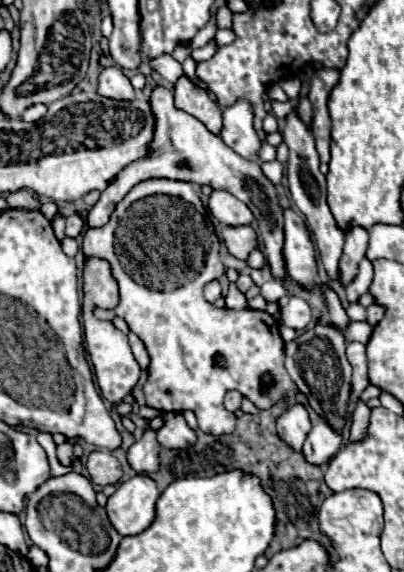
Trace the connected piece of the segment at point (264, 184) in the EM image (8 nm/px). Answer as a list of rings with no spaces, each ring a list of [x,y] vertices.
[[[156,85],[150,95],[150,109],[154,113],[154,141],[150,141],[150,153],[142,157],[142,161],[134,161],[134,165],[126,165],[114,181],[102,191],[98,203],[88,211],[86,223],[88,227],[102,227],[110,219],[116,203],[140,181],[146,179],[174,179],[174,181],[188,181],[196,185],[210,185],[212,189],[222,189],[244,201],[250,211],[254,213],[260,229],[260,237],[264,241],[270,271],[274,277],[286,277],[284,271],[284,257],[282,257],[282,245],[284,245],[284,231],[282,231],[282,207],[278,205],[276,189],[262,173],[260,165],[254,161],[248,161],[234,153],[218,135],[212,135],[198,119],[184,113],[174,105],[174,93],[166,87]]]

